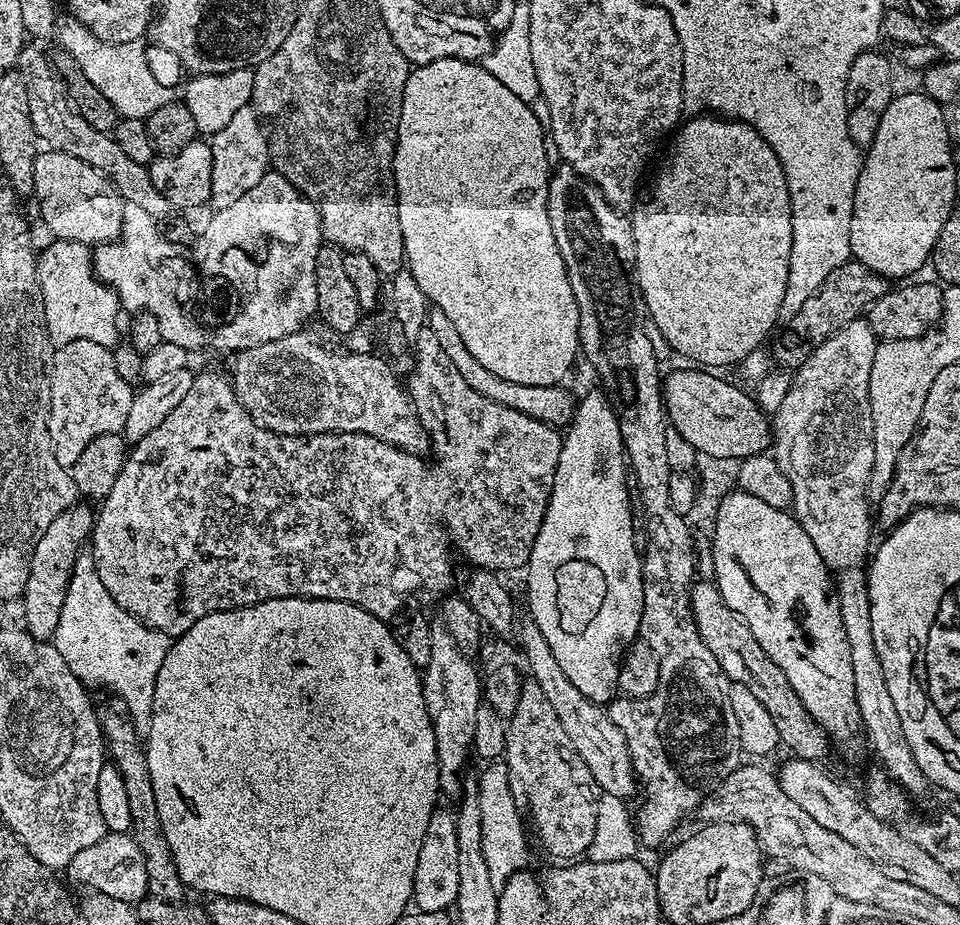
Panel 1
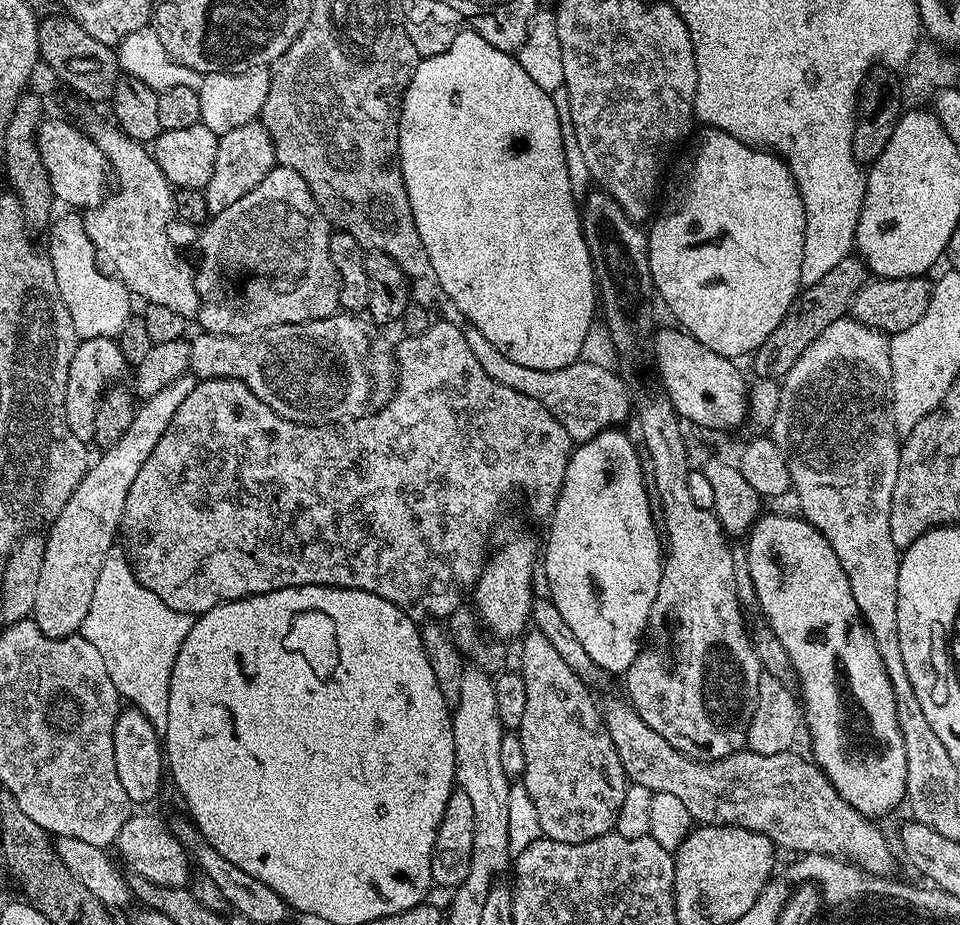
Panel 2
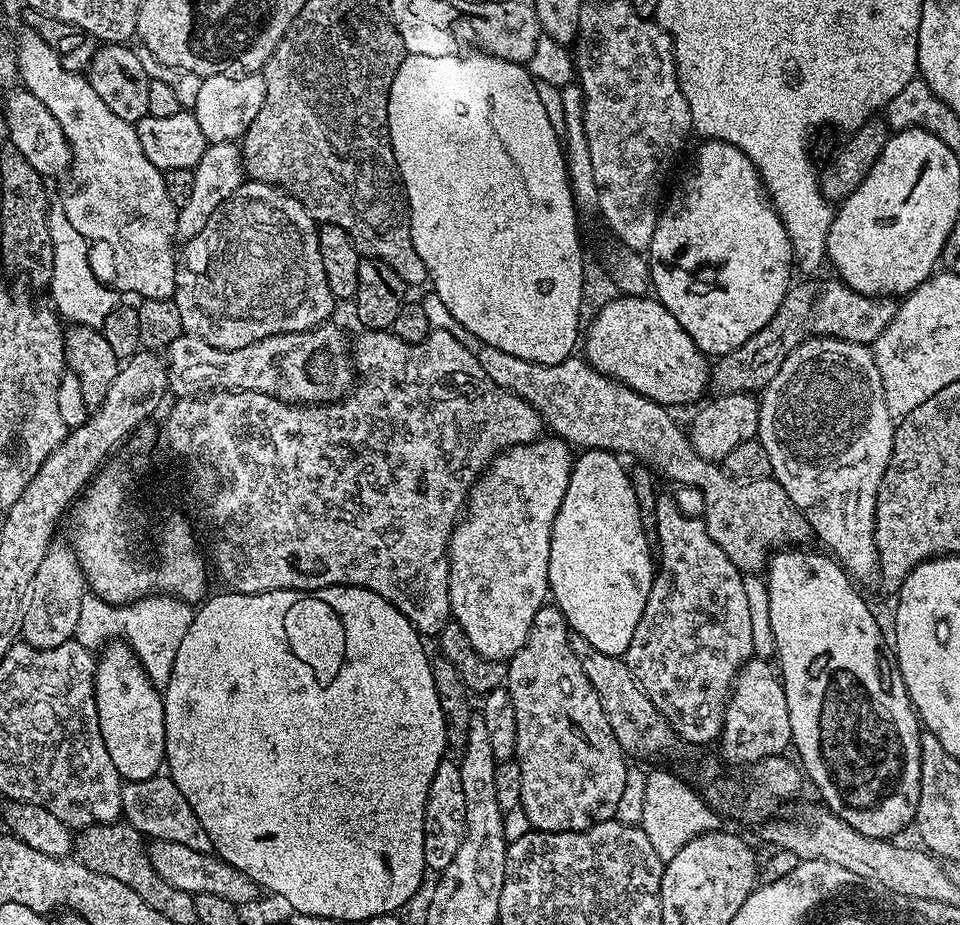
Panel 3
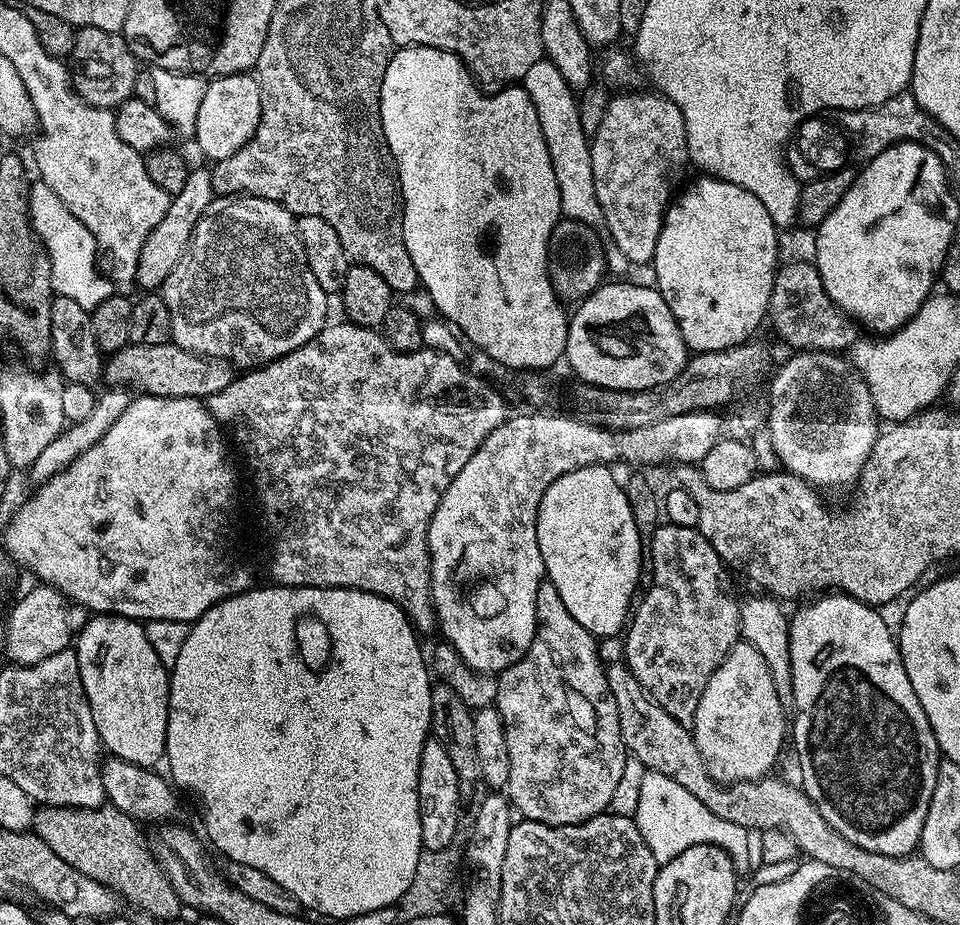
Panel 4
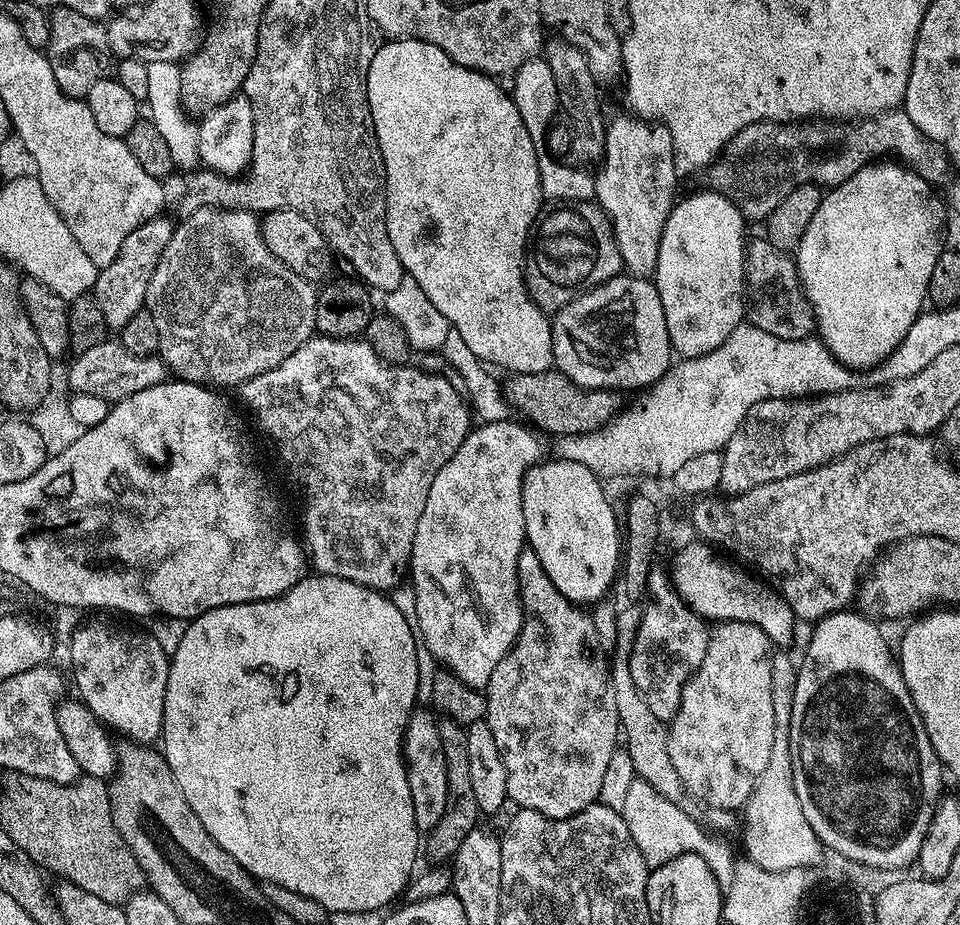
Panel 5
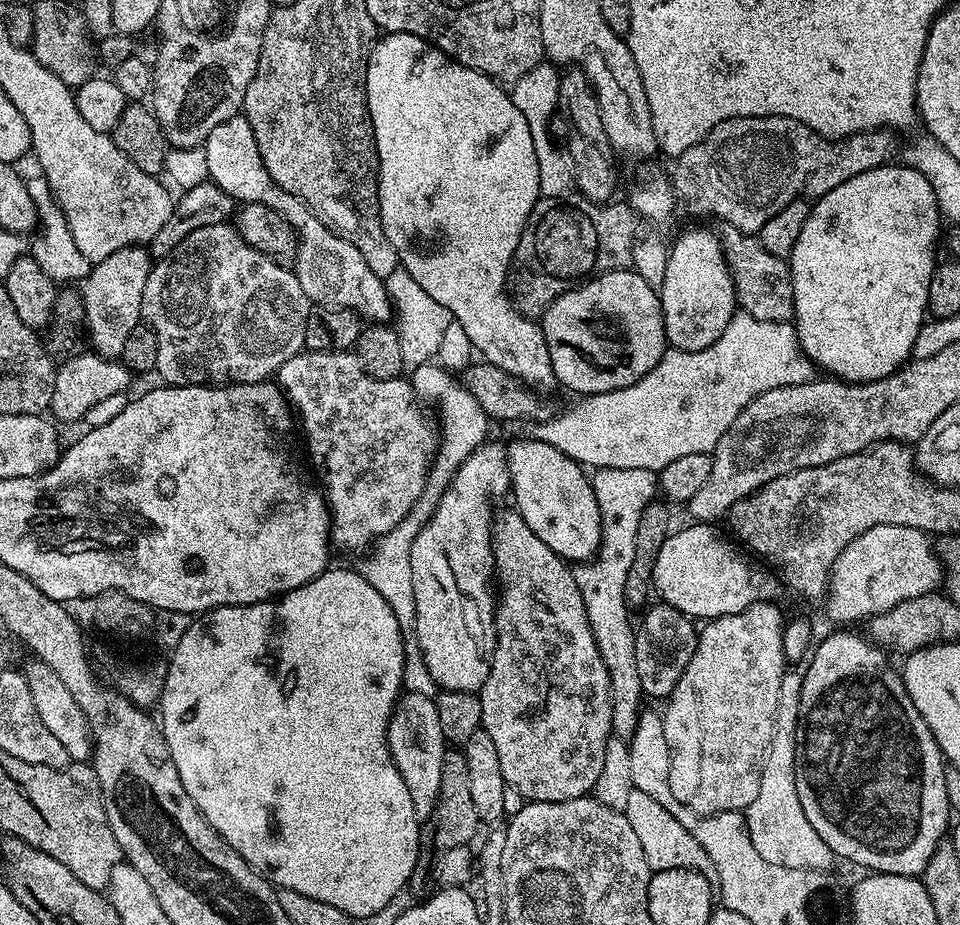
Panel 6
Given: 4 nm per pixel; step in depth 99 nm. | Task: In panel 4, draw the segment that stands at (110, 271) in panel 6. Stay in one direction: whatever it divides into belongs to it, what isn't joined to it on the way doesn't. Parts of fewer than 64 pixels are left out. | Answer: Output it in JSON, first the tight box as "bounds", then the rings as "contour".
{"bounds":[136,166,214,292],"contour":[[[198,166],[188,173],[186,184],[179,194],[171,197],[165,216],[156,221],[156,226],[146,238],[137,262],[136,280],[141,283],[143,291],[152,292],[164,284],[170,270],[177,265],[182,250],[188,245],[193,228],[201,220],[206,208],[214,199],[214,186],[207,167]]]}

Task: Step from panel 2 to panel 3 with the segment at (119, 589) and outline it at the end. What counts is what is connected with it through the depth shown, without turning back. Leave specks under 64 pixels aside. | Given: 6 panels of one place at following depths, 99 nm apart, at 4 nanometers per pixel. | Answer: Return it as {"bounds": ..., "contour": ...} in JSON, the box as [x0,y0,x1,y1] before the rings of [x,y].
{"bounds":[73,592,195,688],"contour":[[[86,592],[76,623],[73,639],[80,645],[98,650],[113,640],[129,643],[152,683],[159,688],[167,687],[178,649],[183,637],[190,630],[195,609],[185,600],[167,594],[150,594],[129,605],[114,605]]]}

